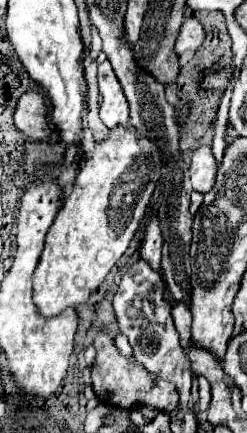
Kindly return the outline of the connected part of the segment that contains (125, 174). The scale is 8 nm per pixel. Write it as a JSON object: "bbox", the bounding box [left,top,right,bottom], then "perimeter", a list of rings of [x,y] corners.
{"bbox":[32,126,162,318],"perimeter":[[[118,126],[86,156],[72,194],[58,210],[46,234],[46,246],[34,272],[32,300],[44,318],[52,318],[66,308],[84,306],[90,294],[104,282],[134,238],[160,170],[162,160],[156,146],[132,126]]]}

